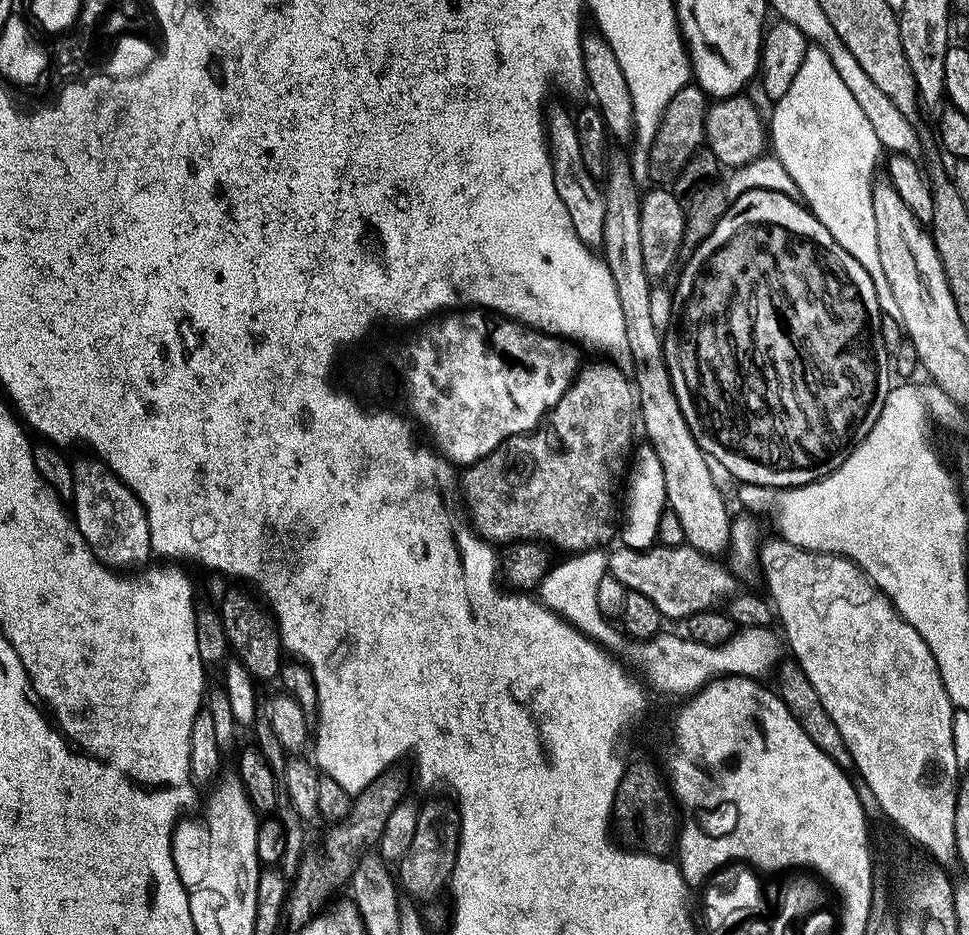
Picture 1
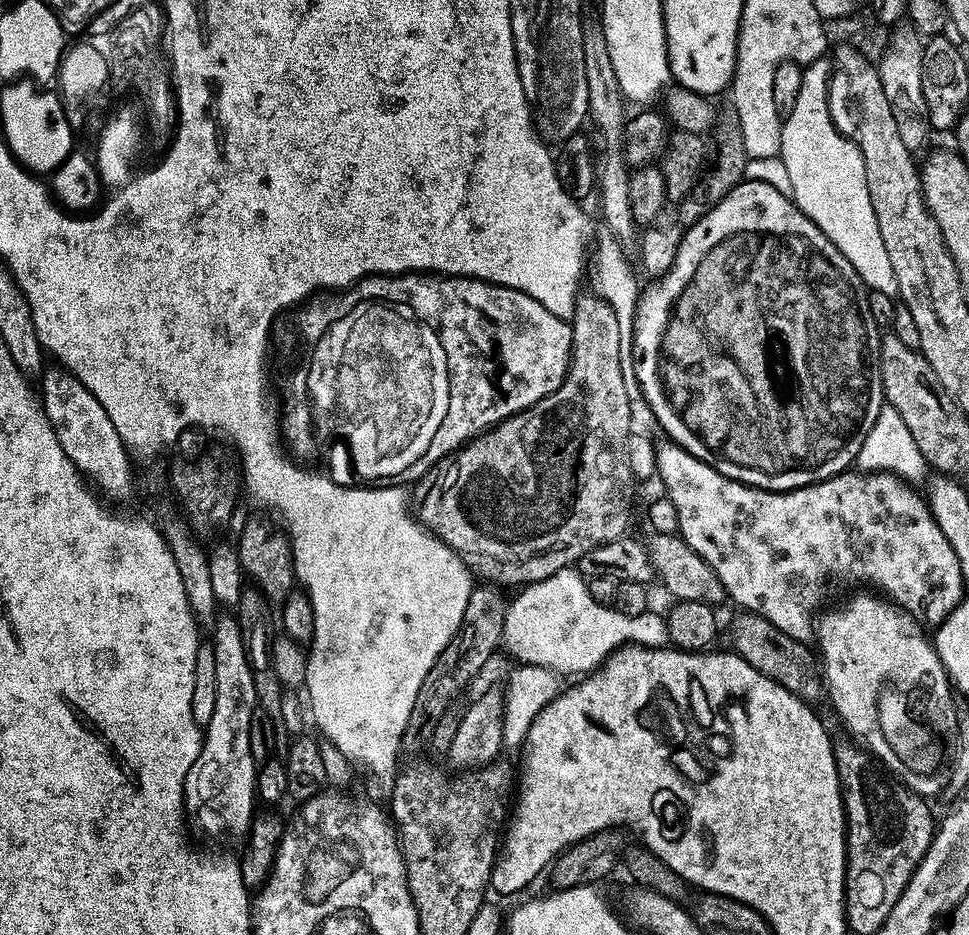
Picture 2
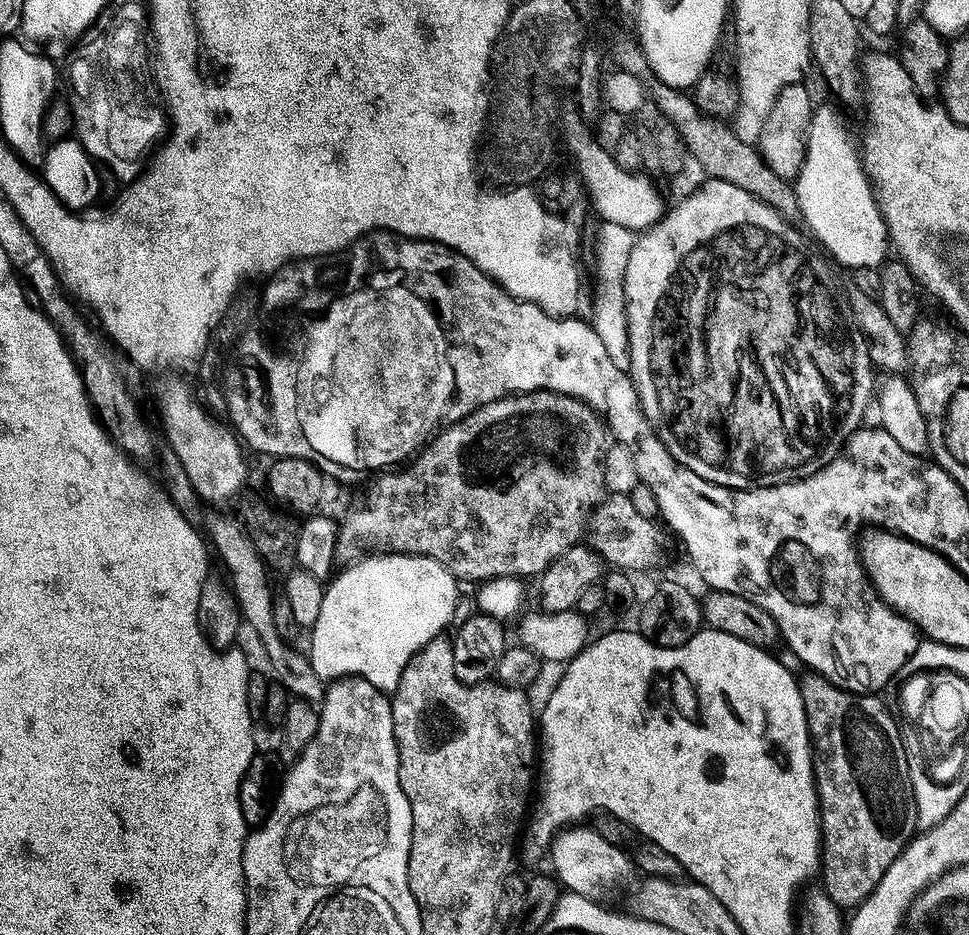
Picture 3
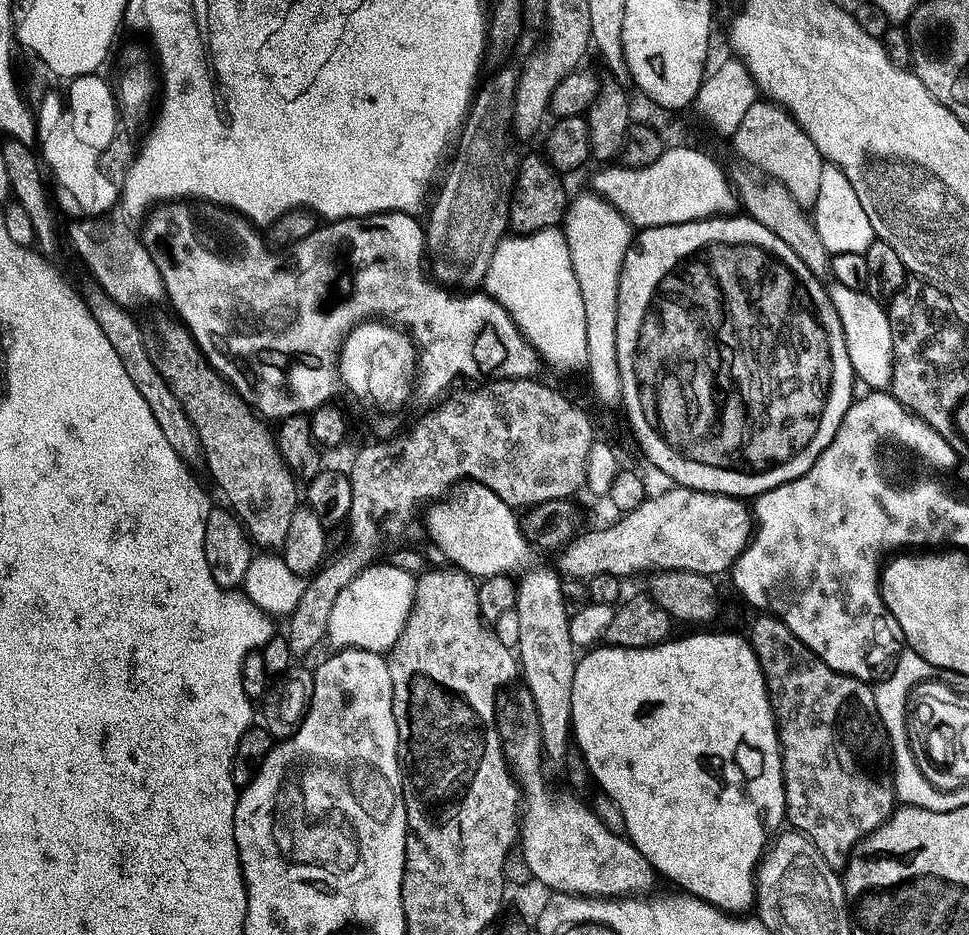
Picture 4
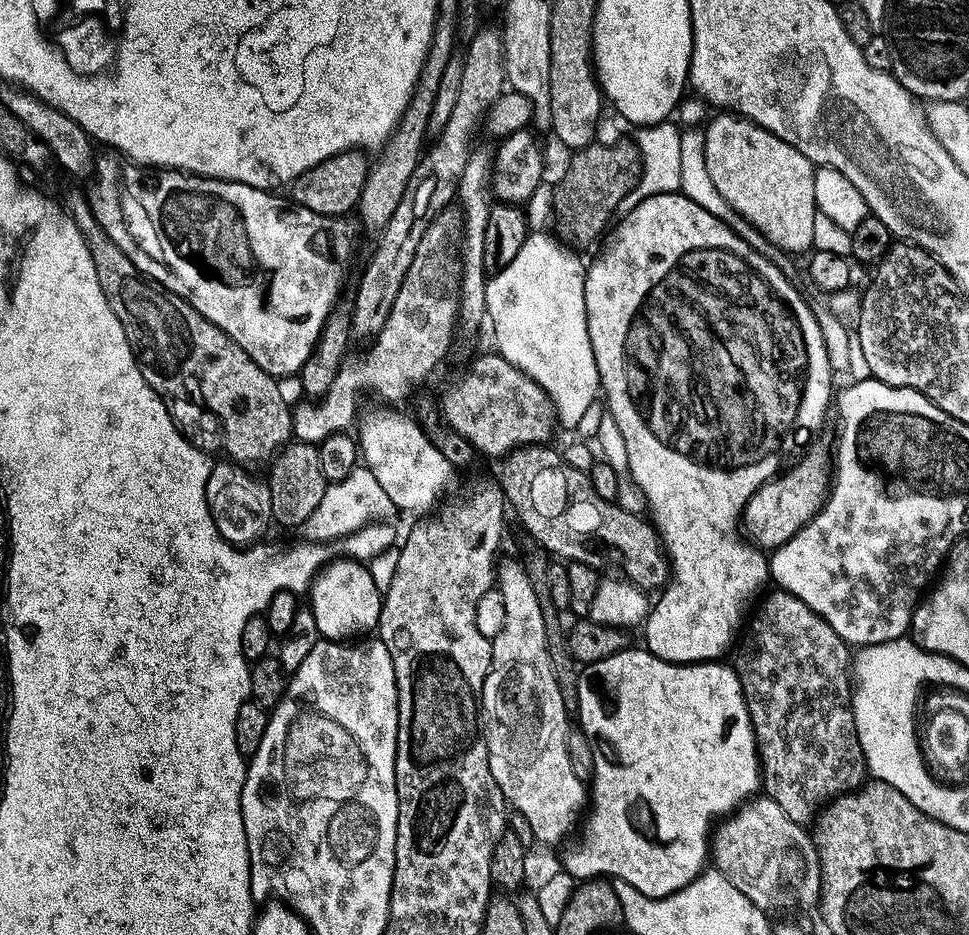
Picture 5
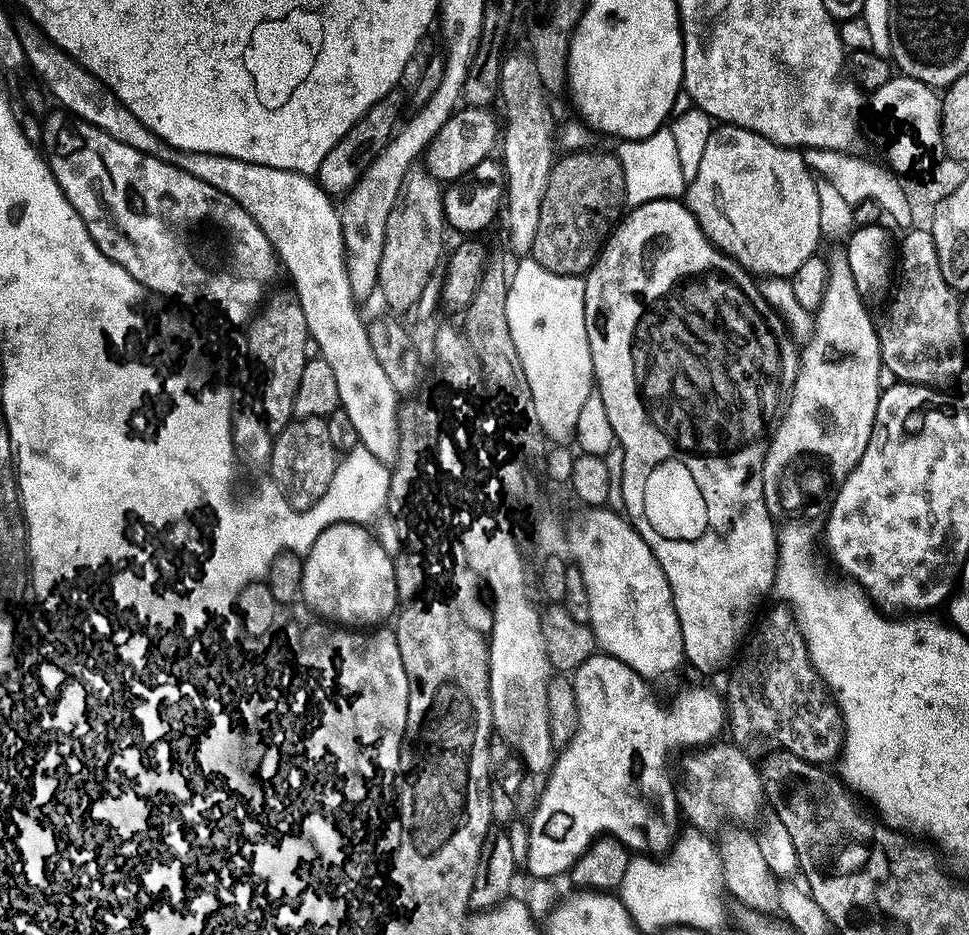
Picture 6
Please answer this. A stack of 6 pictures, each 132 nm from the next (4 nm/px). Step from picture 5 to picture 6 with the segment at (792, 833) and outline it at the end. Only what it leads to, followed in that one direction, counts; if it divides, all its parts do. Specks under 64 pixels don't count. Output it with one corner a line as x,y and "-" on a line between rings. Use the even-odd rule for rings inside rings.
717,742
698,753
687,753
682,759
682,778
676,787
676,800
685,821
710,836
721,831
728,818
733,823
754,821
766,806
761,769
752,762
745,749
734,742

